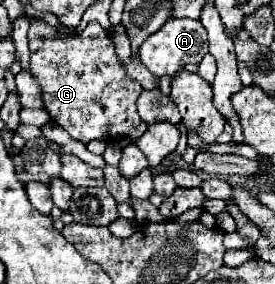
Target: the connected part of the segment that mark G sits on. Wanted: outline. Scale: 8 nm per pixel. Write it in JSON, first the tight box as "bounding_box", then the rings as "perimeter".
{"bounding_box":[29,21,143,143],"perimeter":[[[35,21],[29,27],[29,51],[31,51],[31,73],[41,85],[43,91],[43,103],[45,109],[51,113],[53,121],[61,125],[73,139],[81,143],[89,143],[93,139],[103,139],[103,141],[115,141],[125,135],[129,135],[131,129],[141,125],[139,113],[137,113],[137,97],[141,95],[143,87],[129,79],[115,55],[115,47],[109,41],[107,31],[97,23],[89,23],[83,33],[79,35],[65,35],[57,31],[53,25],[45,21]]]}

